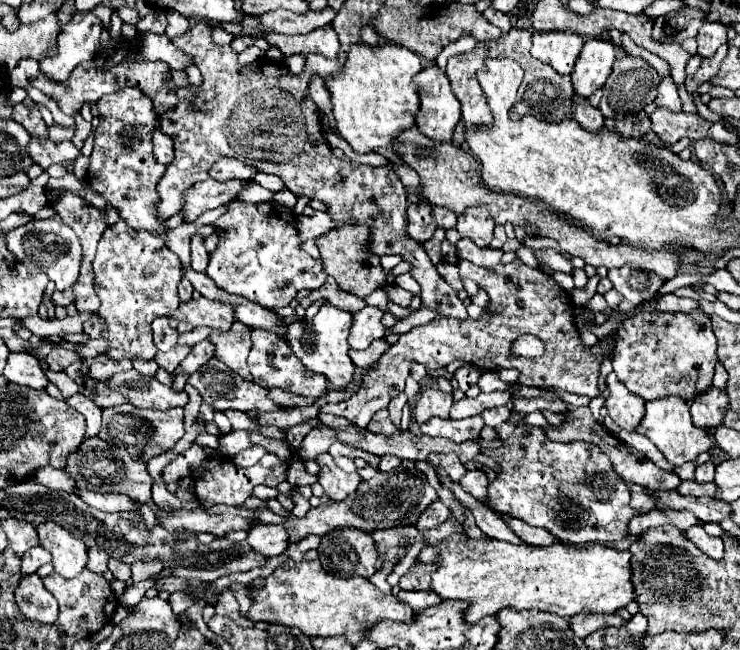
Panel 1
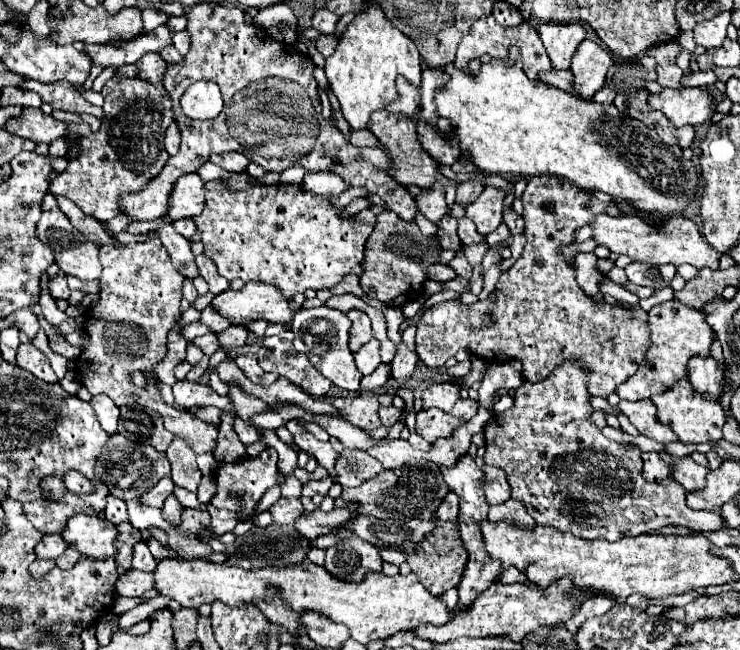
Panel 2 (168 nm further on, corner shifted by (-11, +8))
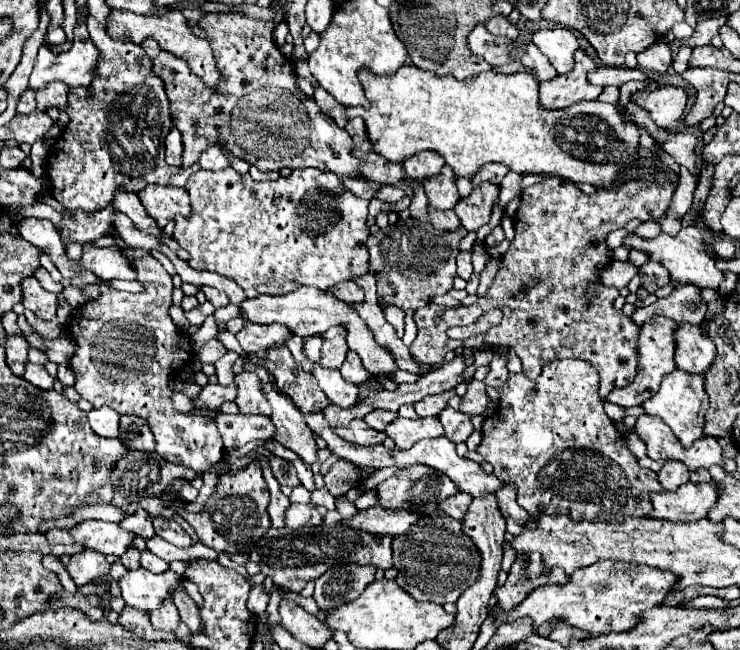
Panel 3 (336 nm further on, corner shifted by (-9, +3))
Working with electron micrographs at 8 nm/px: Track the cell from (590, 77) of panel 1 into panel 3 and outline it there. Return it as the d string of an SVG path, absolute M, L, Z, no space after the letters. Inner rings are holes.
M575 51L575 67L571 73L557 75L541 83L541 105L549 109L565 109L577 101L593 101L601 95L603 87L591 85L587 73L595 71L597 63L583 51Z

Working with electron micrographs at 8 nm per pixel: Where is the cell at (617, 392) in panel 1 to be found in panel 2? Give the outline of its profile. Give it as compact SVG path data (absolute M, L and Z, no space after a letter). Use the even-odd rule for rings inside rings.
M621 400L619 408L631 420L631 424L639 430L639 434L653 438L661 444L677 442L675 432L657 420L657 410L655 410L655 404L651 400L637 400L637 402Z

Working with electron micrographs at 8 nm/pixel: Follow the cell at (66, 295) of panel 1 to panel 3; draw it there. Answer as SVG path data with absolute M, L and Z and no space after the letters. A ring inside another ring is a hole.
M35 277L25 279L21 285L25 291L23 306L31 310L37 317L48 321L56 316L57 310L57 293L51 293L41 287L41 283Z

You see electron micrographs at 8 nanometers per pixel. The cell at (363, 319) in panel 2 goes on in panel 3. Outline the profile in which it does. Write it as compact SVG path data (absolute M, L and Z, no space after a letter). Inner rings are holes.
M335 325L325 333L325 347L321 349L323 357L321 363L325 363L325 367L341 367L345 363L347 357L347 331L345 325Z

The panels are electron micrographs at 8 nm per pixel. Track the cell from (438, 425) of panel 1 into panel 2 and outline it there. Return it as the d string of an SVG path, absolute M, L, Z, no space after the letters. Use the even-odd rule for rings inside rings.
M427 408L417 412L415 432L423 436L427 442L435 442L437 438L447 438L459 426L459 420L439 408Z

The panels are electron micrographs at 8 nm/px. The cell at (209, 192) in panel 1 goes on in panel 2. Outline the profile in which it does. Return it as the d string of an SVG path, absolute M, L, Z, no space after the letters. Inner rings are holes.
M183 174L183 178L175 180L175 188L171 190L171 206L167 208L167 216L171 220L197 216L203 206L203 180L197 174Z

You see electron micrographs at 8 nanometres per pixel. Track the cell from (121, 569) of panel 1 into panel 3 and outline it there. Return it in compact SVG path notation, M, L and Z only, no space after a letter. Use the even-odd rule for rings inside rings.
M143 551L143 553L141 553L141 567L145 567L145 569L151 571L151 573L163 573L163 571L169 569L167 561L159 559L159 557L153 555L151 551Z

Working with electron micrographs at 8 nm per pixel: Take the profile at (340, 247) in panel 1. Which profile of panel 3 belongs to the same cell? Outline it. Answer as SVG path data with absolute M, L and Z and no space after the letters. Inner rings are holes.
M415 217L407 221L399 219L387 231L371 233L369 237L369 273L377 279L377 297L383 305L395 305L403 311L417 311L425 307L431 297L445 295L453 287L455 279L455 257L459 253L459 239L467 231L461 229L457 233L437 231L429 223L421 223Z

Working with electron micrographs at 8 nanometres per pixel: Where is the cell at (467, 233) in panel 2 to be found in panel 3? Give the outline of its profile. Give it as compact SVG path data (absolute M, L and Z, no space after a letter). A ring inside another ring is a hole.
M429 207L429 221L441 231L457 231L461 227L461 221L453 211L437 211Z

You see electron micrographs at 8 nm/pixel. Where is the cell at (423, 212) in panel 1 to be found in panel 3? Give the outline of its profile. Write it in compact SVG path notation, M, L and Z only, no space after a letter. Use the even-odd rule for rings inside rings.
M445 165L439 175L433 175L429 179L423 179L423 189L427 193L429 199L429 207L433 209L453 209L459 201L459 193L457 193L457 185L453 183L453 169L449 165Z

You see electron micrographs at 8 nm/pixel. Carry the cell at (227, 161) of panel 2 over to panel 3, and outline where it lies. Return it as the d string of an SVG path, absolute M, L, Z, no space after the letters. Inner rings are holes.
M209 147L207 151L203 151L203 155L201 155L201 159L199 159L199 165L201 165L203 169L219 171L219 169L231 167L231 161L229 161L229 157L227 157L219 147Z

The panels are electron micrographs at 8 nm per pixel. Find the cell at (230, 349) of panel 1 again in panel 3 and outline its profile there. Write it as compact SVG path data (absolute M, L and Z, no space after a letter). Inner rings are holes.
M241 371L239 375L235 375L235 385L237 385L237 393L239 393L235 403L239 405L241 413L271 415L269 401L263 391L263 381L255 373Z

